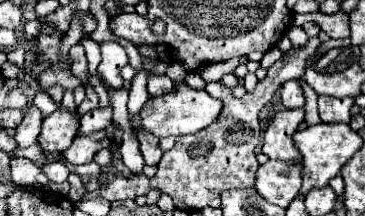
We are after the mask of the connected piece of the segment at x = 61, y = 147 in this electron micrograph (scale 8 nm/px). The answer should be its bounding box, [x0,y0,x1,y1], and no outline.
[37,109,79,153]

